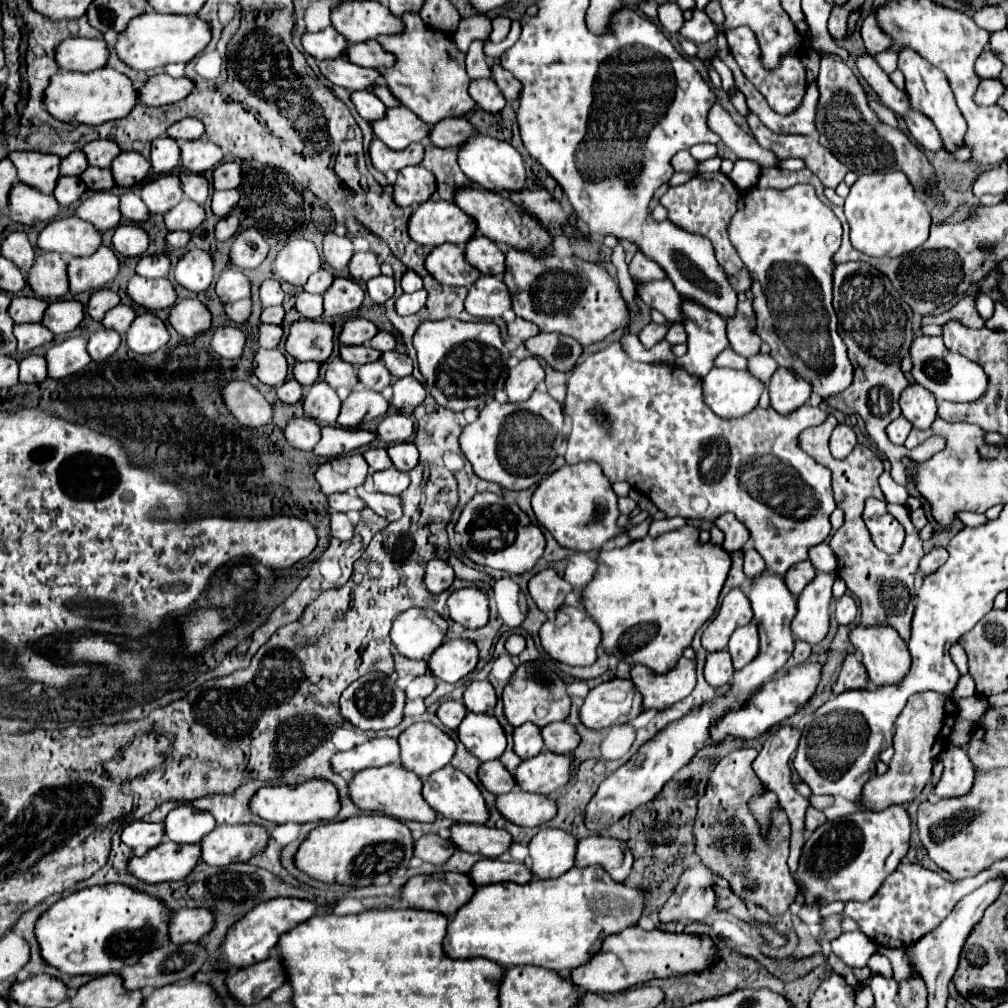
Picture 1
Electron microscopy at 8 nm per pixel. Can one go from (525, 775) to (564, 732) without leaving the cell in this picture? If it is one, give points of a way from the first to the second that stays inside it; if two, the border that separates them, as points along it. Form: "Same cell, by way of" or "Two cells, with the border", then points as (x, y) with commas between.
Two cells, with the border (545, 749), (548, 749), (552, 752), (571, 755)

